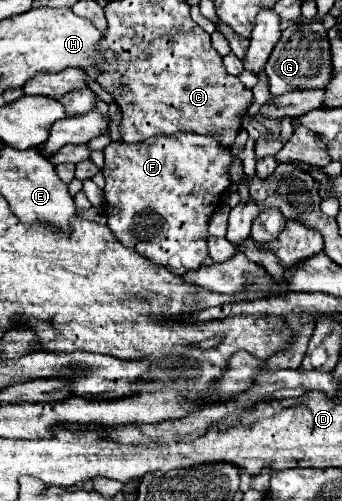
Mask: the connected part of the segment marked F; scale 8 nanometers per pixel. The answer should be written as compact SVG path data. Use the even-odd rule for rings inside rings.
M179 132L175 136L153 136L147 138L139 144L123 144L123 142L109 142L103 150L105 154L105 166L103 166L103 176L105 176L105 214L107 214L107 226L111 228L111 232L115 232L117 240L121 240L121 244L127 244L129 248L135 248L139 254L147 256L151 262L165 266L169 272L175 272L179 276L197 270L199 264L203 262L203 258L207 256L207 226L209 226L209 218L211 214L219 208L219 196L223 202L223 194L227 192L227 188L231 186L229 180L229 168L235 160L235 156L231 154L231 148L221 146L215 138L211 136L201 136L201 134L187 134L187 132Z

